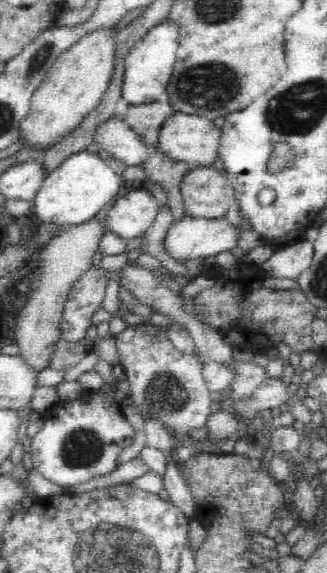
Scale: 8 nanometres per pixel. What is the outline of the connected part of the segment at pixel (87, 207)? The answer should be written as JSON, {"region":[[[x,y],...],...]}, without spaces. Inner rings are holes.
{"region":[[[86,150],[71,155],[47,176],[33,199],[32,217],[63,228],[79,225],[95,217],[105,203],[117,198],[122,177],[117,176],[107,161]]]}

